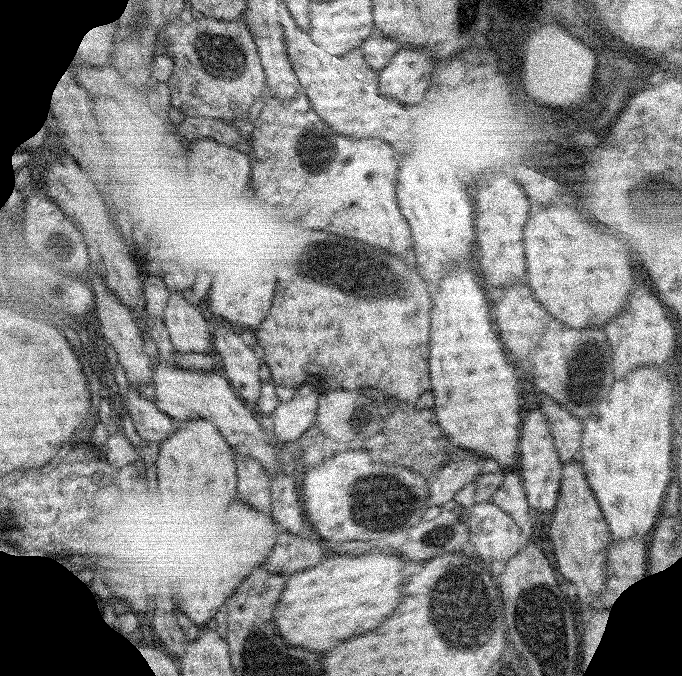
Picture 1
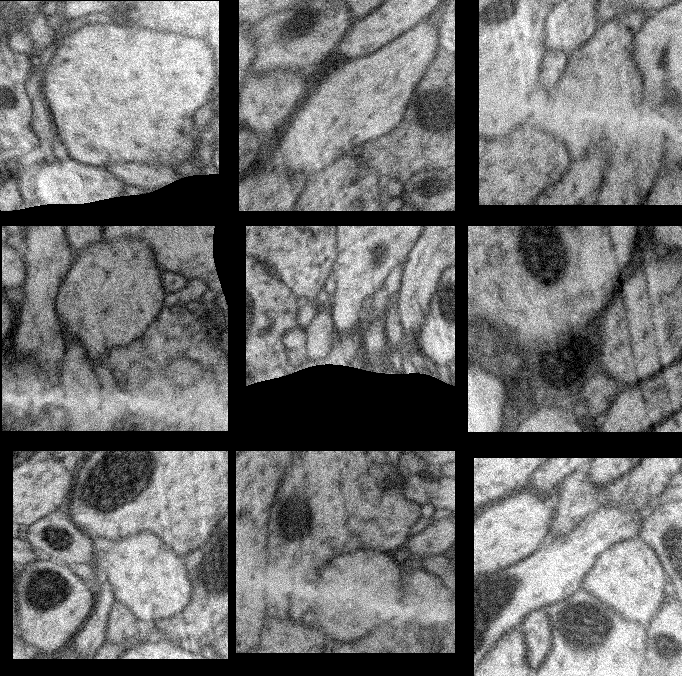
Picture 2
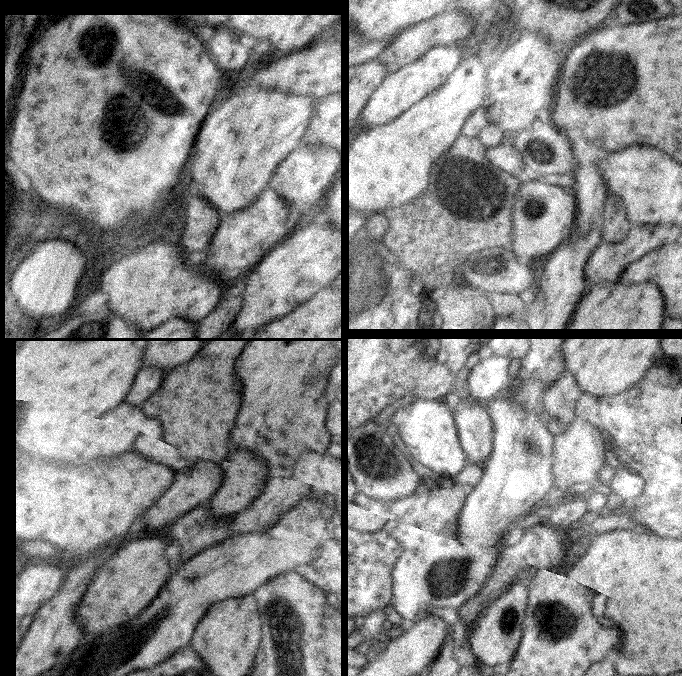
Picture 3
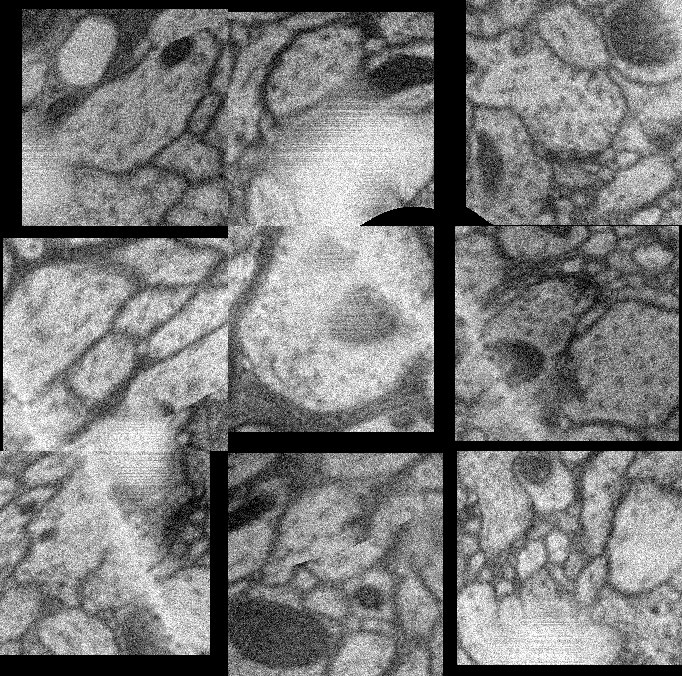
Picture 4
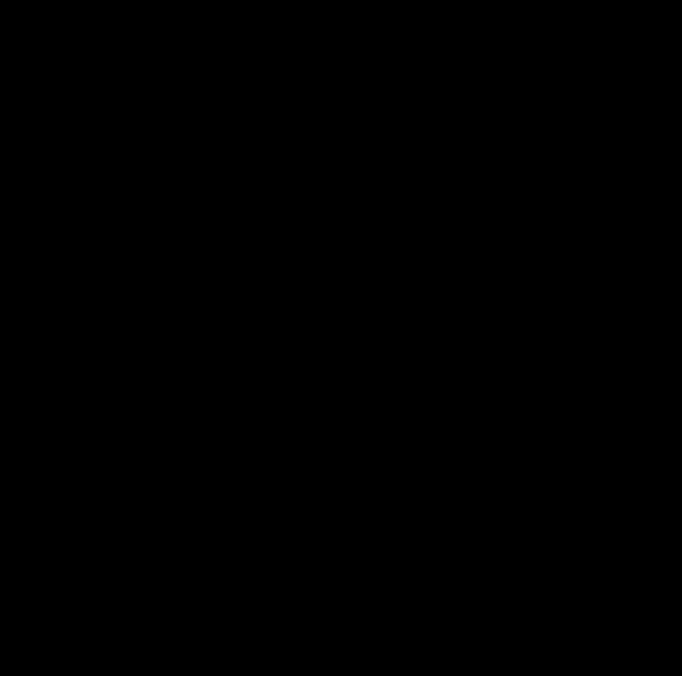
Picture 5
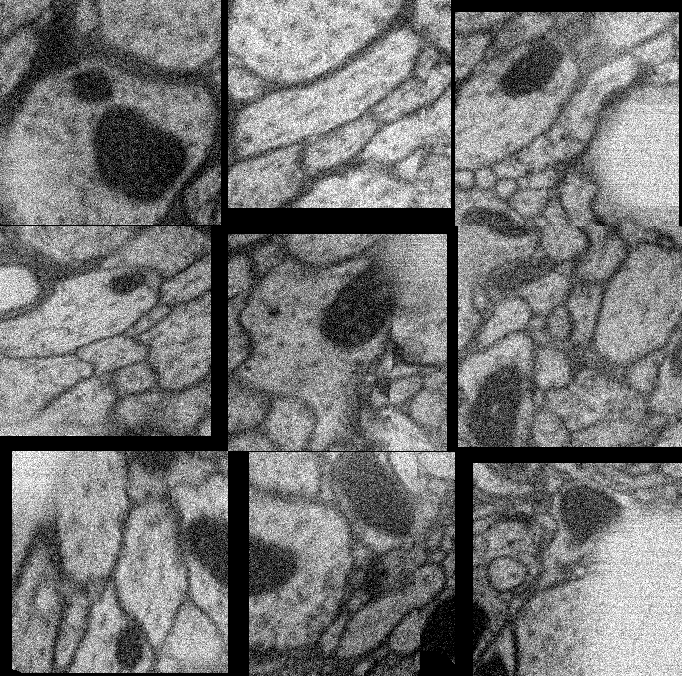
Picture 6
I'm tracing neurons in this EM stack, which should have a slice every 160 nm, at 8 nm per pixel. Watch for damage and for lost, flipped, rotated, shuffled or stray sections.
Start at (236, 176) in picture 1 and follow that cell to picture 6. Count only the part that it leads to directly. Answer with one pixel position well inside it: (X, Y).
(282, 459)

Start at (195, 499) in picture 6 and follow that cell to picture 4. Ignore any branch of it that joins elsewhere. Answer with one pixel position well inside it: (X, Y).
(568, 110)

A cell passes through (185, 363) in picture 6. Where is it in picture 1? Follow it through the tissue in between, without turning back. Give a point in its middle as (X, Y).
(359, 108)

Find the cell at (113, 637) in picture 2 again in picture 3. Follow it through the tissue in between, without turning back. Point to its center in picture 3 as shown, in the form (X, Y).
(615, 226)

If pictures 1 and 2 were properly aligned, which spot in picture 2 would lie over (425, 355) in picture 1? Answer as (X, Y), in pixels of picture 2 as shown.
(339, 173)

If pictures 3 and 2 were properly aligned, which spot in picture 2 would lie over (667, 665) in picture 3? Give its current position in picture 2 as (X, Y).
(125, 151)

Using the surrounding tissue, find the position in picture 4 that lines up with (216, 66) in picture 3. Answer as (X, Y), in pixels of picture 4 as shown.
(14, 249)

